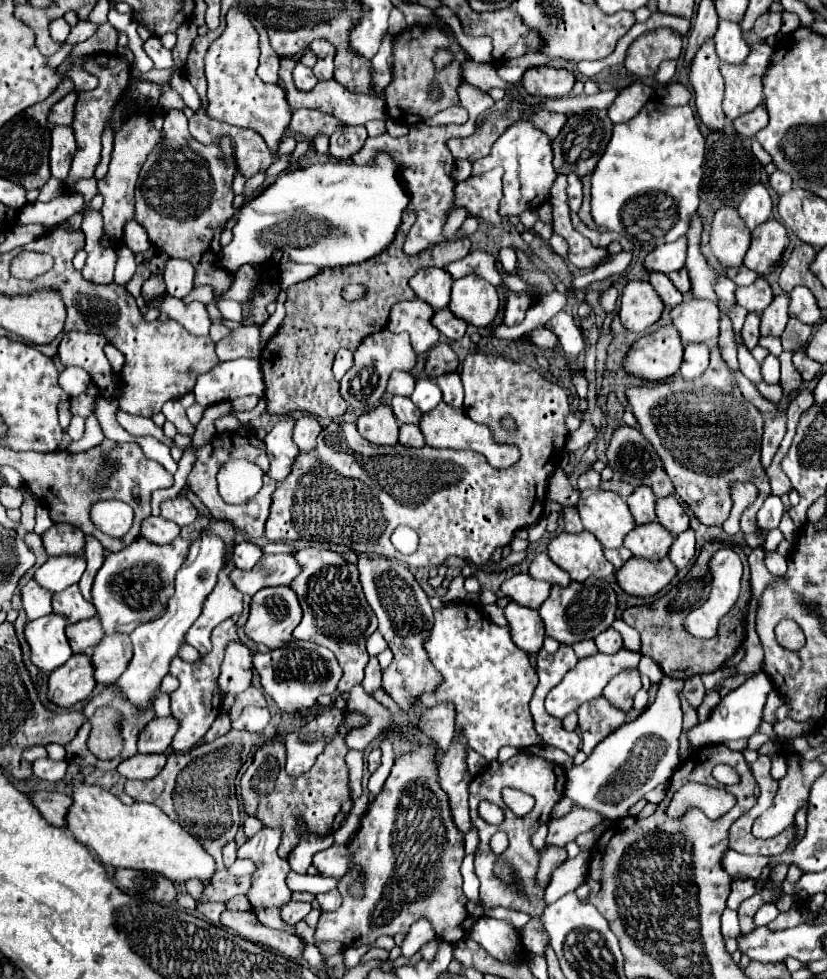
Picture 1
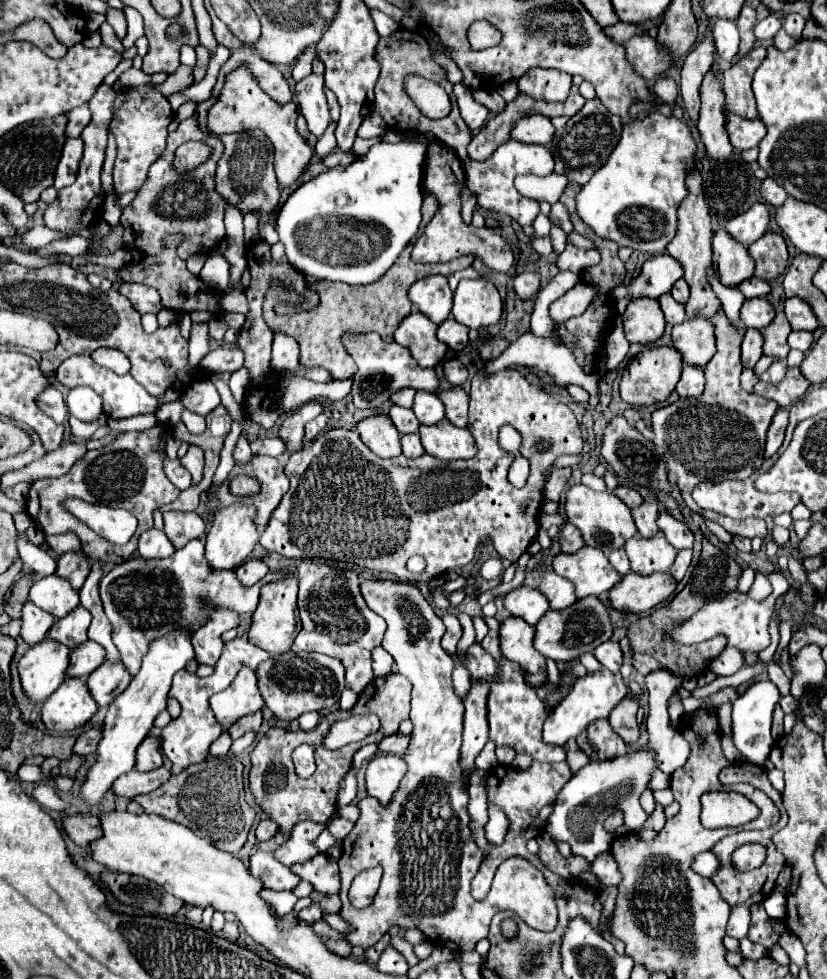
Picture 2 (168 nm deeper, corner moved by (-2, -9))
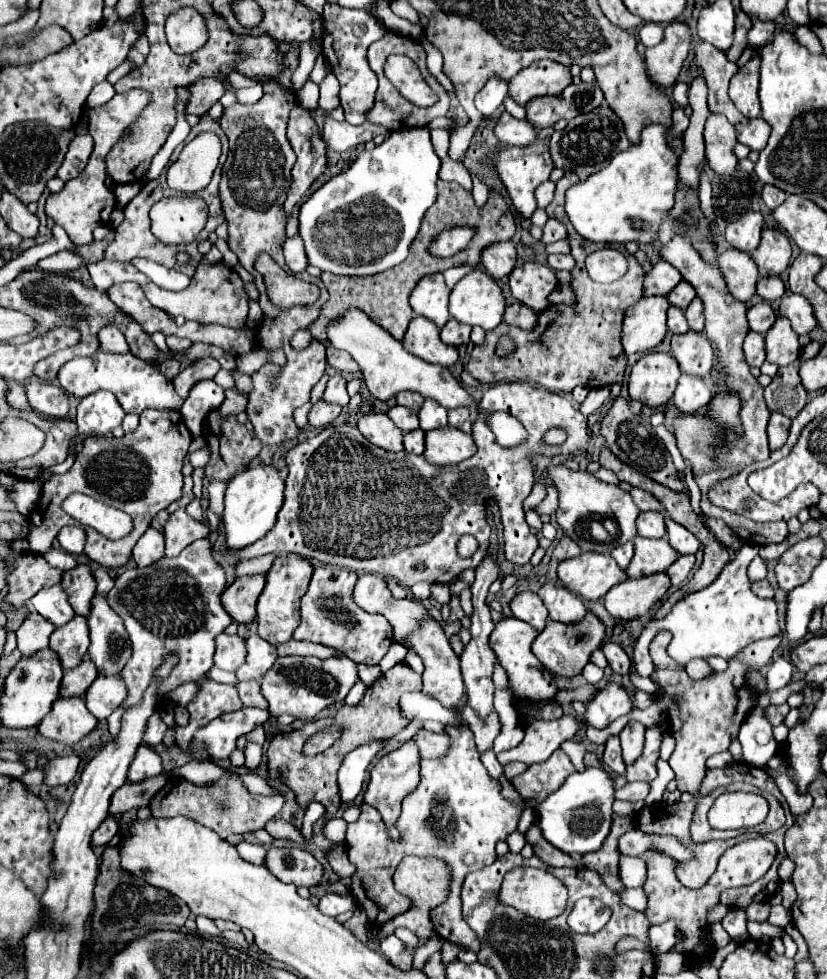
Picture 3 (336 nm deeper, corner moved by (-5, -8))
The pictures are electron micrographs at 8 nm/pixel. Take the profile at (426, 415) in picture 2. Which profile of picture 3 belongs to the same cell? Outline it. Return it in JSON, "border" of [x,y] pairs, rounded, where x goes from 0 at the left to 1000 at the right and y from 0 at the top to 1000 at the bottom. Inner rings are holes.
{"border":[[[514,408],[511,416],[507,420],[507,430],[509,430],[511,440],[538,436],[541,434],[541,418],[528,414],[528,410],[524,410],[524,408]]]}

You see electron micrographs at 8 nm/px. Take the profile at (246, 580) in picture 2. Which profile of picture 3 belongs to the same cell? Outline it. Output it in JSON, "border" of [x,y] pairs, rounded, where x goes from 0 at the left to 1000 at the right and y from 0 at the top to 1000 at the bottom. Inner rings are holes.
{"border":[[[320,587],[287,589],[270,606],[270,618],[289,636],[301,636],[308,630],[308,616],[320,600]]]}

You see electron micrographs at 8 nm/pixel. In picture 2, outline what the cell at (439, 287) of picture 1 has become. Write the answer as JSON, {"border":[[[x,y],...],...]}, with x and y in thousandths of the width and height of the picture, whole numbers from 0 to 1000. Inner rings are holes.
{"border":[[[515,282],[501,288],[493,296],[493,304],[505,317],[525,331],[534,331],[547,317],[547,296],[539,282]]]}

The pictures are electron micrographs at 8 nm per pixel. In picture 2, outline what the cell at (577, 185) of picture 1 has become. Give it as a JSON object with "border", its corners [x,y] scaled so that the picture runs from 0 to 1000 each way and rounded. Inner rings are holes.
{"border":[[[675,206],[675,208],[670,208],[667,210],[667,215],[665,215],[665,227],[670,229],[670,231],[675,231],[675,233],[680,233],[684,239],[689,239],[692,237],[692,227],[689,227],[689,223],[687,223],[687,217],[684,217],[684,212]]]}

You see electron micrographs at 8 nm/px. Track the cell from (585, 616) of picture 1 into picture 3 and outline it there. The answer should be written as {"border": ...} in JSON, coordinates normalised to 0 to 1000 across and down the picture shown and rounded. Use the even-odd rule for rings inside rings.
{"border":[[[710,624],[710,628],[698,636],[686,638],[686,636],[661,634],[659,642],[644,655],[644,669],[654,675],[654,679],[664,687],[678,692],[695,692],[710,679],[712,669],[729,659],[729,653],[732,653],[732,638],[717,624]]]}

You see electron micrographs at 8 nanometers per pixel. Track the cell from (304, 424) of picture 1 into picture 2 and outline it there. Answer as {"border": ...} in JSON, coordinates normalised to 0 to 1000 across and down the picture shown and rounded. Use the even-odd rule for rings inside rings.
{"border":[[[385,425],[385,427],[380,427],[380,429],[375,429],[372,433],[370,433],[370,449],[372,451],[377,451],[385,443],[389,443],[392,439],[394,439],[394,433],[397,433],[397,425]]]}

